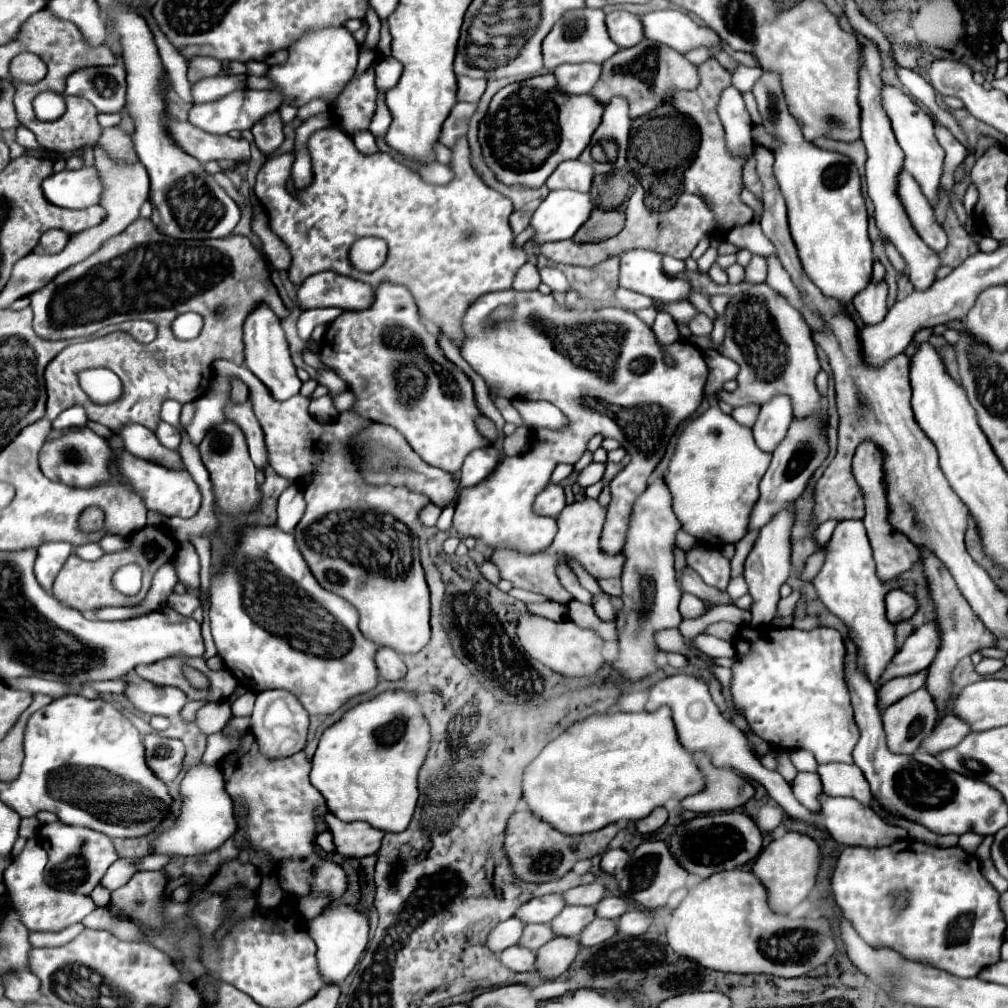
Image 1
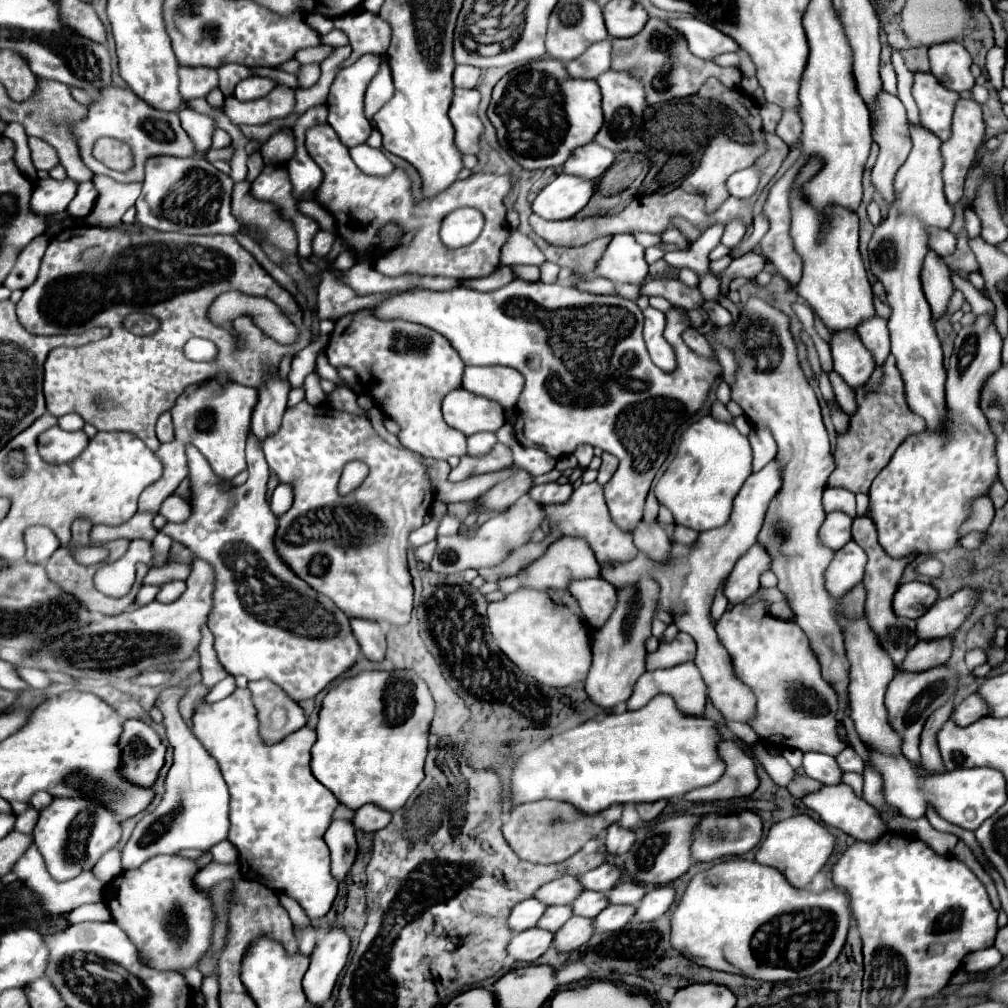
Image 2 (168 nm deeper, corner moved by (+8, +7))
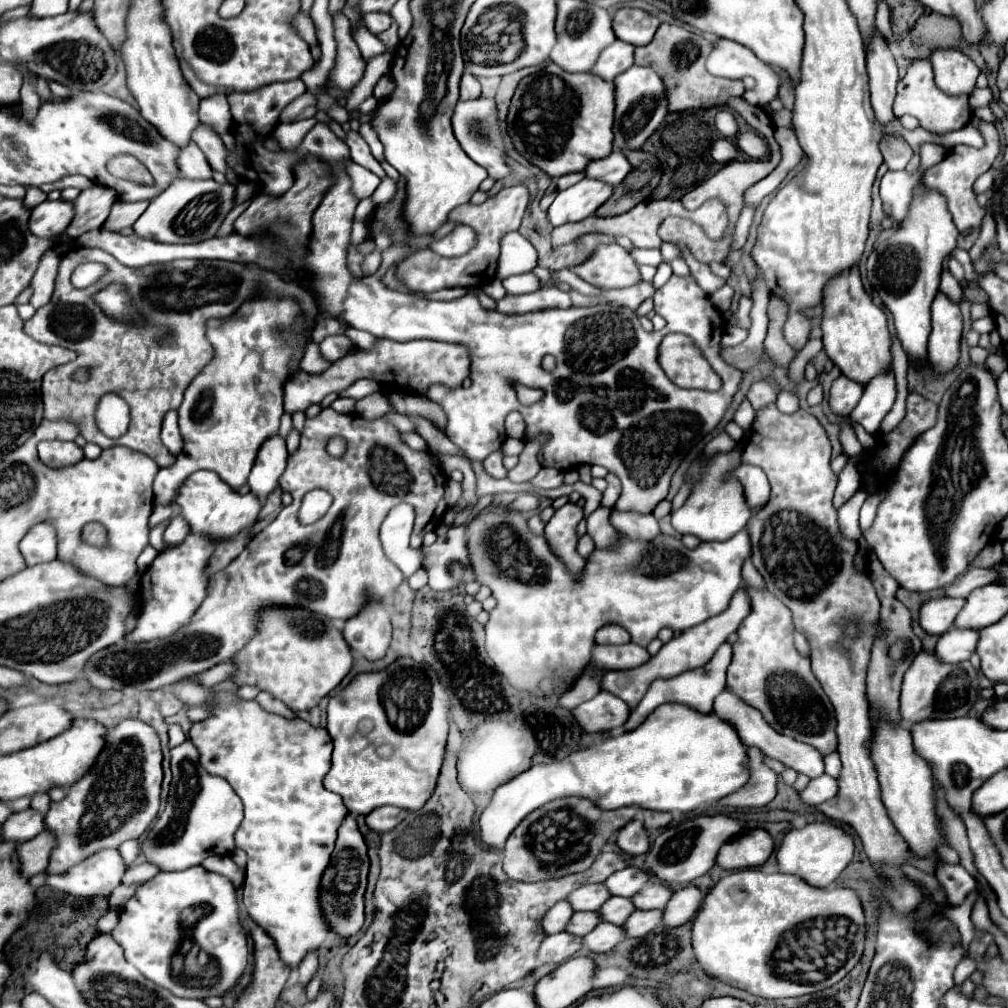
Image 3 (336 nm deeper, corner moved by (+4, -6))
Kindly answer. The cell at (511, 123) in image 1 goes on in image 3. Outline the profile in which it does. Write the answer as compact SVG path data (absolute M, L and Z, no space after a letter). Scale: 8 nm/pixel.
M554 63L520 81L506 115L516 151L552 179L584 171L586 163L610 155L612 121L614 83L594 79L590 73L566 73Z

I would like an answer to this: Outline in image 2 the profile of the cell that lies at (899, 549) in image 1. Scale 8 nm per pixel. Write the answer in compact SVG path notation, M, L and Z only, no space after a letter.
M856 518L852 524L852 540L858 542L864 552L868 554L868 564L866 564L866 572L864 572L864 586L868 590L868 598L866 598L866 618L870 628L874 630L874 634L878 636L878 642L882 644L882 648L888 652L888 656L894 662L894 668L898 670L898 666L902 664L902 660L906 658L908 650L912 648L912 644L916 642L914 636L902 628L900 618L894 614L892 610L892 598L898 590L898 580L906 568L908 562L912 562L914 558L902 558L902 560L894 560L890 556L884 554L882 546L878 544L878 534L876 534L876 526L872 524L870 518Z

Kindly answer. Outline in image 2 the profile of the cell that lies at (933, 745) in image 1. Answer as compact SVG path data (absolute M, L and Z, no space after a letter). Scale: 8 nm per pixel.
M972 694L960 706L954 708L952 718L960 726L968 726L968 724L984 718L986 714L988 714L988 710L986 710L986 702L982 702L982 696L980 694Z

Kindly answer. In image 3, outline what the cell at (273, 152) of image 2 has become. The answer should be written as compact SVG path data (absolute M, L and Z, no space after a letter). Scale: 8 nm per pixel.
M306 119L306 121L296 121L296 123L278 123L272 131L272 137L278 141L282 151L296 151L304 139L304 135L316 125L316 119Z

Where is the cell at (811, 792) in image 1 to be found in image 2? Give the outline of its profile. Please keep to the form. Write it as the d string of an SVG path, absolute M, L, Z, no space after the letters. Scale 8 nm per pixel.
M838 784L838 786L824 786L822 790L814 792L814 794L808 794L804 798L804 804L808 808L812 808L814 812L820 814L820 818L828 824L828 826L834 826L834 828L840 828L844 830L846 834L854 836L856 840L862 840L862 842L876 842L878 838L882 838L882 834L888 832L886 824L878 818L874 806L870 806L866 800L858 798L850 786L846 784Z

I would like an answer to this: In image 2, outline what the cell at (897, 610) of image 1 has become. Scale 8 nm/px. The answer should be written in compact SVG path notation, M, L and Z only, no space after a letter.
M908 582L900 584L894 596L894 612L904 618L920 618L938 600L938 590L932 584Z

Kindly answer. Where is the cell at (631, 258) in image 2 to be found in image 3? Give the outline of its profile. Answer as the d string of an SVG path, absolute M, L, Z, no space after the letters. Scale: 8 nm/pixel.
M618 243L598 247L586 263L572 267L572 271L600 289L624 289L642 281L638 263Z

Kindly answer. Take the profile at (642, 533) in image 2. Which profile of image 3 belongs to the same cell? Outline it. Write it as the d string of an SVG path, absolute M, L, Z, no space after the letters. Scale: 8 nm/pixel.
M612 509L612 523L618 531L622 531L632 541L652 541L660 535L658 521L654 515L634 515L634 513L618 513Z

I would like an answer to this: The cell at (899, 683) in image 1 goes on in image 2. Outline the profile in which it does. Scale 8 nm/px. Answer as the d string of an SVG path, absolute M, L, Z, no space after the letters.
M932 638L932 640L920 640L902 662L900 670L928 670L932 666L942 666L952 656L954 638Z

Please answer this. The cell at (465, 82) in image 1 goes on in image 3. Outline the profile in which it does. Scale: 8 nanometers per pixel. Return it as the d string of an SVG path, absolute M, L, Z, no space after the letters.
M464 73L460 81L460 99L478 99L480 97L480 83L474 75Z

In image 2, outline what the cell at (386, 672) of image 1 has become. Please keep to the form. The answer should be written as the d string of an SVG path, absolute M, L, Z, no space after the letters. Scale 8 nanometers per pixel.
M350 618L350 626L354 630L354 636L360 644L362 656L368 660L382 660L386 654L386 632L380 622L364 620L364 618Z

